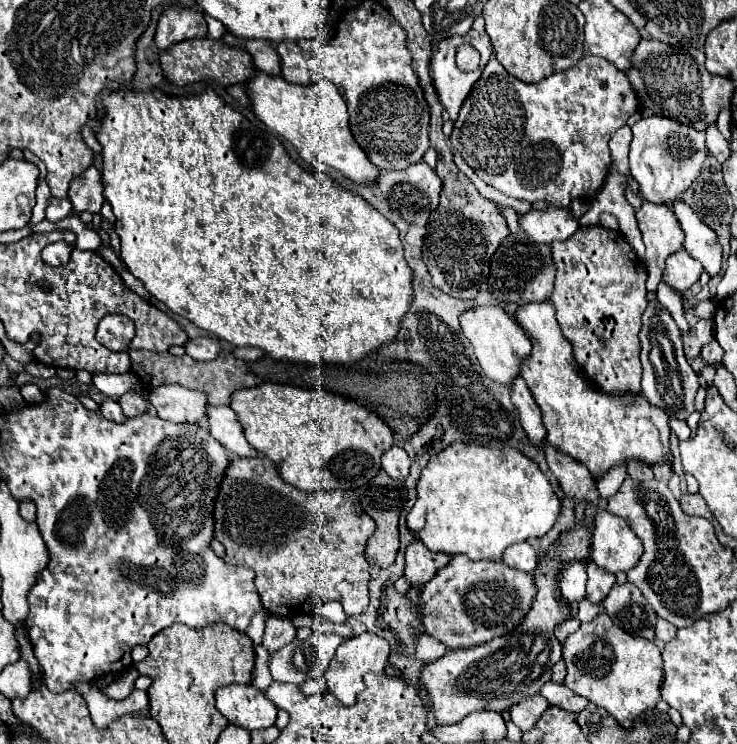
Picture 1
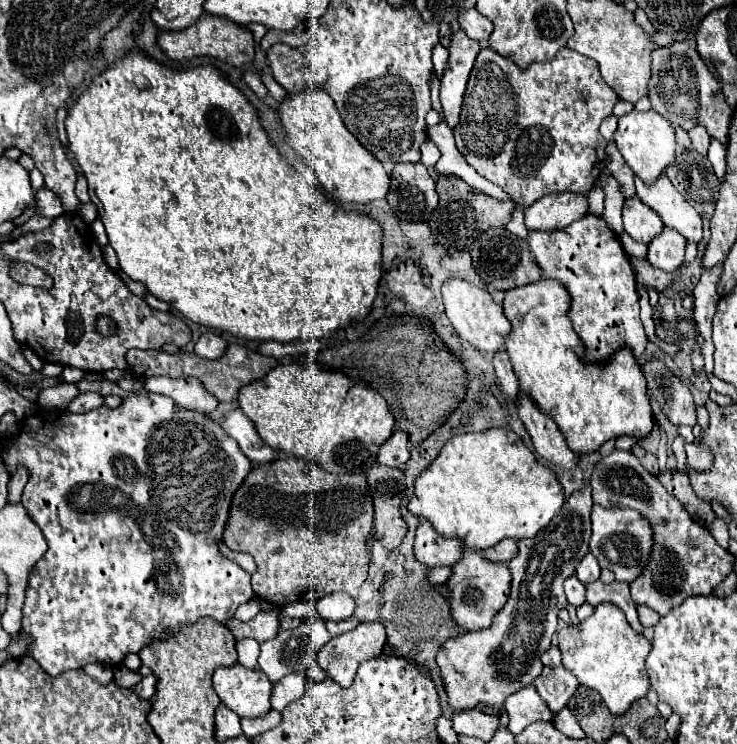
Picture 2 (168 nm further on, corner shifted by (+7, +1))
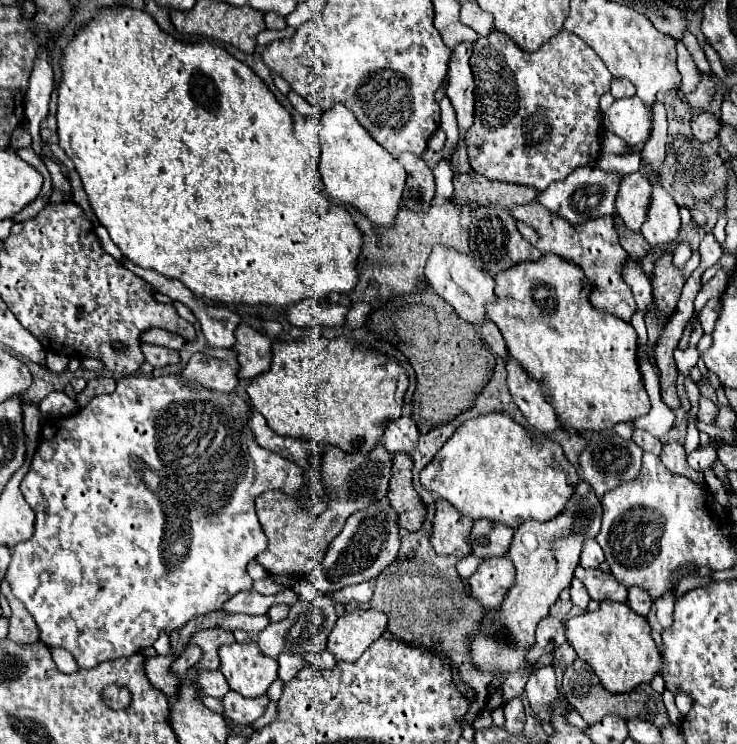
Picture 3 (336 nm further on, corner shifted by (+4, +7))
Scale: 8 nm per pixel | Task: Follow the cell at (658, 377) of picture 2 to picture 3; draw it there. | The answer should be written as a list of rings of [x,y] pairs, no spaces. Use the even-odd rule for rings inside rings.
[[[701,399],[701,407],[699,407],[699,421],[703,423],[709,423],[709,425],[715,425],[715,419],[717,419],[717,413],[719,413],[719,405],[711,399]]]

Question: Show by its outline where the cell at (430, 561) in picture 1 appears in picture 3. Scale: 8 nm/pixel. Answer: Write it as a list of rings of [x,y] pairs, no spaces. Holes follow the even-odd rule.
[[[437,499],[435,501],[437,513],[435,513],[435,525],[433,525],[433,535],[431,535],[431,543],[435,553],[441,555],[453,555],[455,551],[463,551],[465,555],[469,555],[469,529],[473,525],[473,521],[469,521],[469,517],[461,513],[457,513],[457,509],[453,509],[453,505],[449,505],[449,501],[445,499]]]

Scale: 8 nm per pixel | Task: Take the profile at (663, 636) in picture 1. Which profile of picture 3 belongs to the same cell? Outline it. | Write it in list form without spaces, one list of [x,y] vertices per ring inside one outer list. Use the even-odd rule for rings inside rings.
[[[629,587],[629,597],[627,597],[627,603],[629,607],[639,613],[639,615],[647,615],[649,609],[651,609],[651,597],[649,593],[645,593],[645,589],[641,587]]]

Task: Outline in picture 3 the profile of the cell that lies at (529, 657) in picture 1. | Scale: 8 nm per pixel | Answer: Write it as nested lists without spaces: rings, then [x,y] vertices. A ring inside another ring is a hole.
[[[581,481],[575,495],[569,499],[565,511],[551,521],[525,521],[515,529],[509,557],[515,563],[517,579],[509,589],[503,605],[491,615],[495,621],[495,629],[507,631],[507,639],[487,639],[483,635],[471,637],[471,655],[473,663],[483,671],[501,671],[511,673],[525,665],[525,655],[535,643],[535,627],[537,623],[549,615],[549,607],[559,599],[561,589],[569,587],[573,579],[573,571],[579,565],[579,555],[583,541],[587,537],[595,537],[601,527],[601,499],[593,493],[593,489]]]

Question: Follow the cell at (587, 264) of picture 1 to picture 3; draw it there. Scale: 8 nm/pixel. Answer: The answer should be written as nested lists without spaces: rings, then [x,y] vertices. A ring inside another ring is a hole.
[[[537,201],[527,203],[527,205],[517,205],[517,207],[509,209],[509,213],[513,213],[513,217],[517,221],[525,221],[533,229],[537,229],[537,233],[539,233],[537,249],[539,251],[557,253],[557,255],[577,263],[585,271],[589,281],[595,285],[595,291],[591,293],[591,303],[597,309],[613,313],[613,315],[621,317],[623,321],[631,319],[631,315],[635,313],[635,301],[633,301],[633,293],[631,293],[629,285],[621,279],[621,271],[619,271],[621,261],[627,257],[627,251],[617,241],[617,233],[615,233],[611,217],[591,219],[591,221],[573,225],[573,223],[565,221],[563,217],[553,217],[553,213],[549,213],[549,209],[541,209],[541,205],[537,205]]]

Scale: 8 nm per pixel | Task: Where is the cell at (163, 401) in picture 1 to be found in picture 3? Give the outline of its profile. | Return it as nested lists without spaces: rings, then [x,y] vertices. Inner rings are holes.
[[[203,349],[195,353],[183,373],[187,379],[201,383],[207,389],[233,393],[233,389],[239,385],[237,379],[237,351],[227,349]]]

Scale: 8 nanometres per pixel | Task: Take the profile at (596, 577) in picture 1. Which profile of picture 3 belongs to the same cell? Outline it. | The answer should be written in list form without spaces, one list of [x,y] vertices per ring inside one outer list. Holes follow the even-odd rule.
[[[587,539],[581,551],[581,565],[583,567],[599,567],[603,563],[603,551],[595,539]]]

